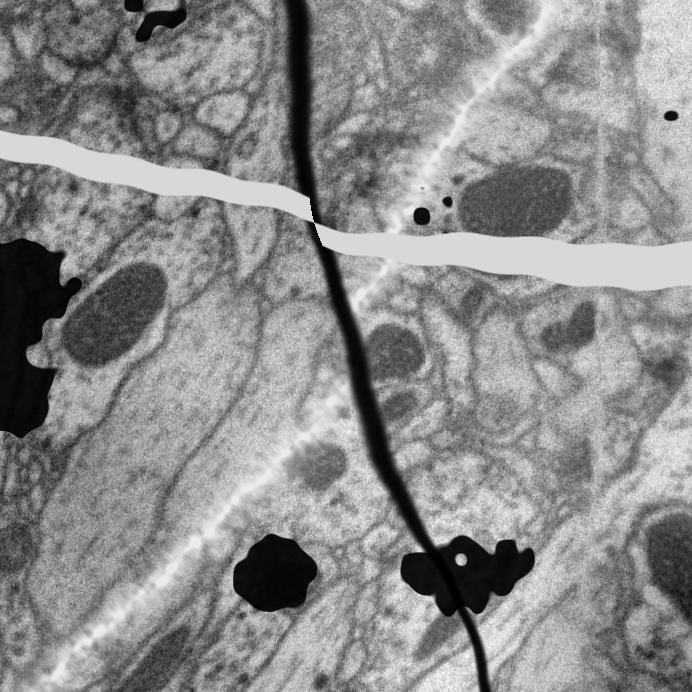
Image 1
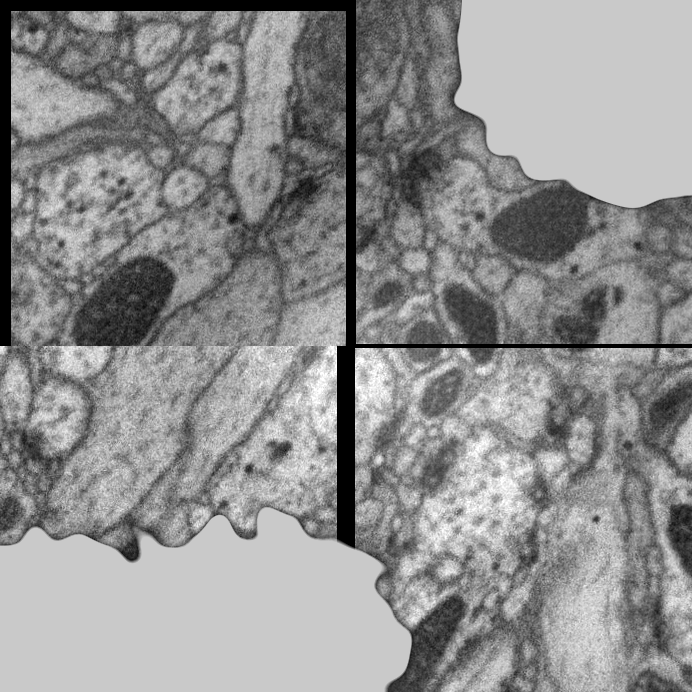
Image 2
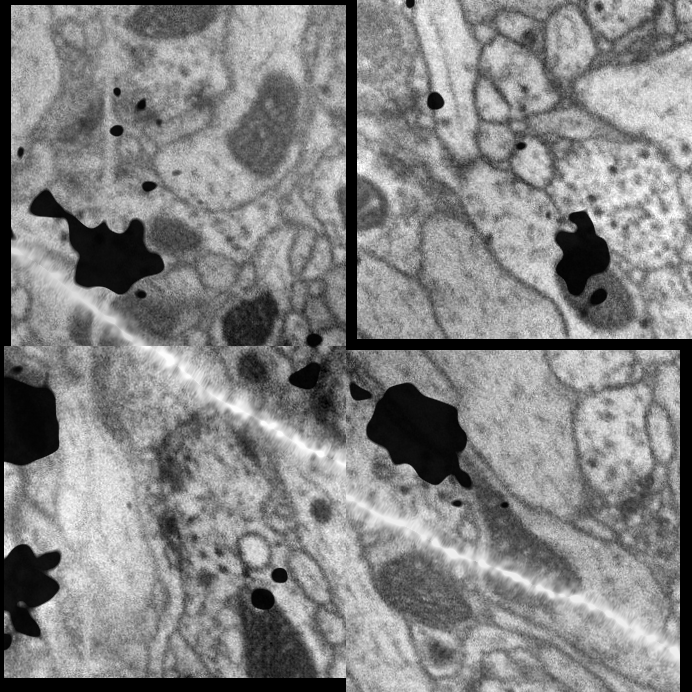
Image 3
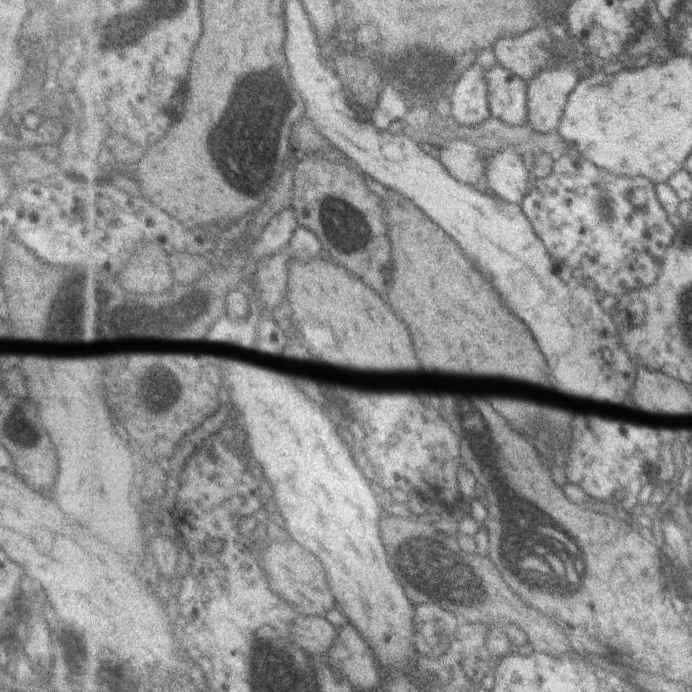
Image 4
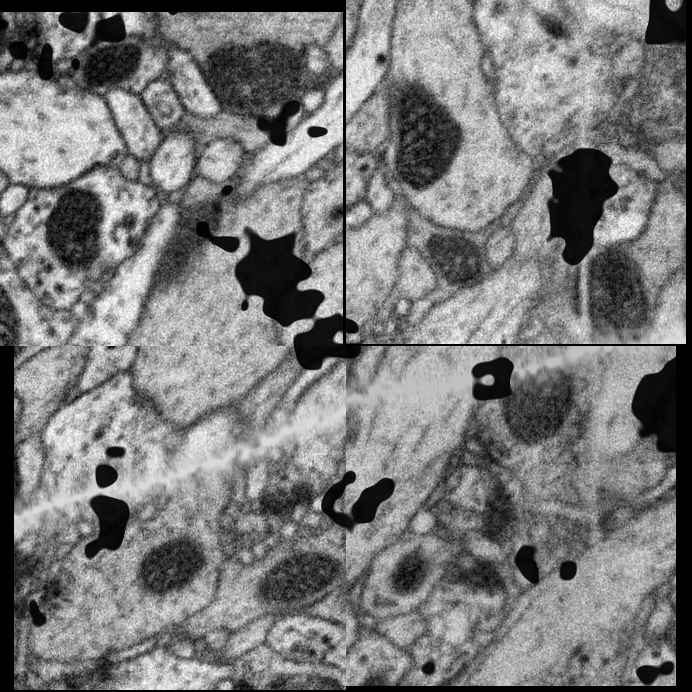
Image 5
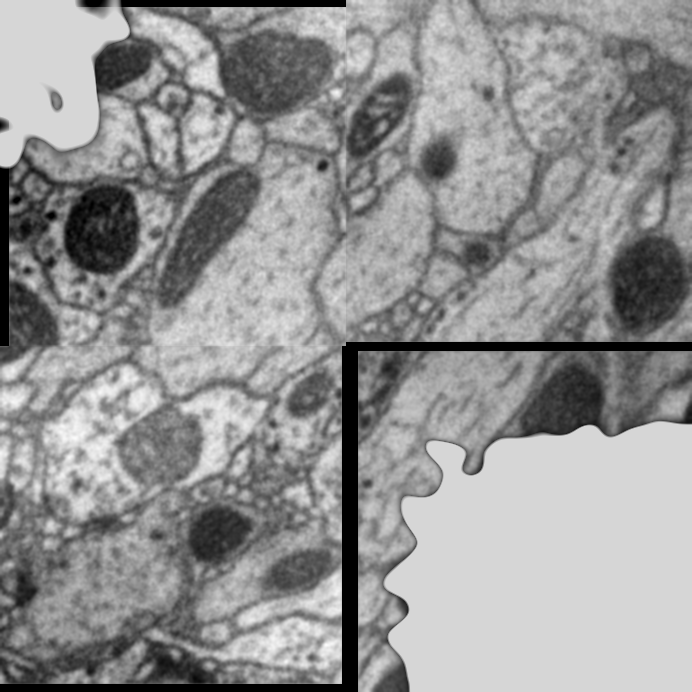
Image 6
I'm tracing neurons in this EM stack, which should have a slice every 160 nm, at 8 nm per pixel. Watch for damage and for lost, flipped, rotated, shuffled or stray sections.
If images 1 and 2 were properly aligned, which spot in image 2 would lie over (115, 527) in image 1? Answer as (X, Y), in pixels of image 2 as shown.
(104, 496)

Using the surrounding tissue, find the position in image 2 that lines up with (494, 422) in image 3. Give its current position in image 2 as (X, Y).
(181, 400)

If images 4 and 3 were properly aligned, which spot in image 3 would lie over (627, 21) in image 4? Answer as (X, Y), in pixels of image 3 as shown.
(646, 8)

